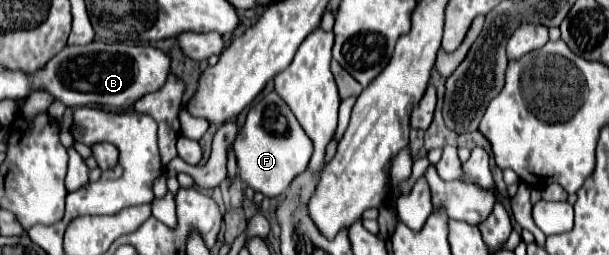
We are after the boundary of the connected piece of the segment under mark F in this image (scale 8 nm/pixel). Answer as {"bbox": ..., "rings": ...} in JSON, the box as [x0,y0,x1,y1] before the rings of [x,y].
{"bbox":[233,91,313,197],"rings":[[[271,91],[261,101],[251,105],[247,119],[233,143],[233,151],[237,155],[239,177],[253,191],[263,193],[265,197],[279,197],[289,189],[293,177],[307,169],[313,155],[313,141],[301,129],[289,105],[285,105],[285,101]]]}

